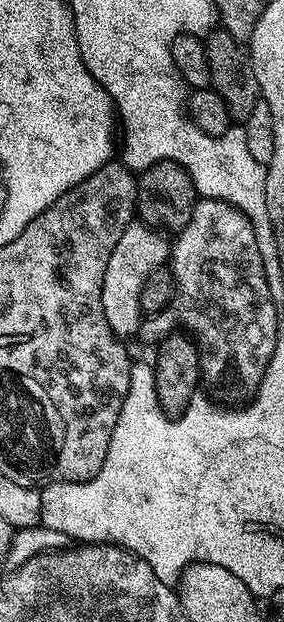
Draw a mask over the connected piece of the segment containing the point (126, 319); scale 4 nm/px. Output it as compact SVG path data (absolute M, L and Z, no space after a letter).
M143 224L128 226L125 232L121 232L121 240L117 240L117 248L113 248L113 256L109 256L109 268L105 268L101 292L103 315L109 328L120 340L133 337L139 325L145 321L141 308L141 288L145 288L145 276L159 266L167 266L169 262L169 242L155 234L154 229Z

